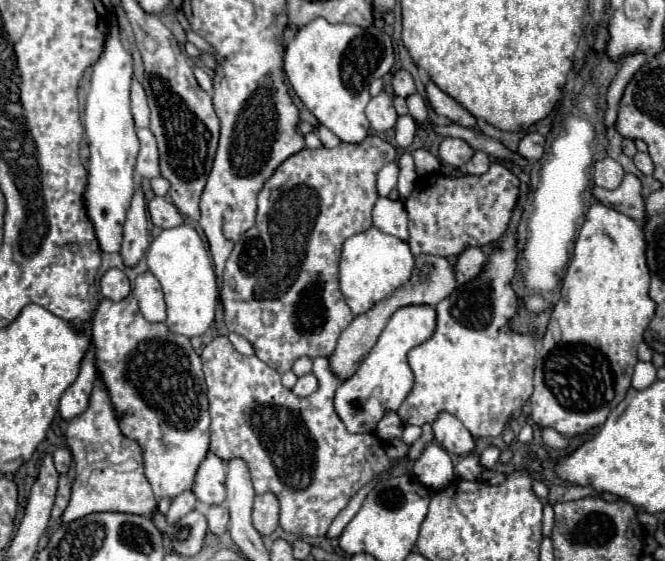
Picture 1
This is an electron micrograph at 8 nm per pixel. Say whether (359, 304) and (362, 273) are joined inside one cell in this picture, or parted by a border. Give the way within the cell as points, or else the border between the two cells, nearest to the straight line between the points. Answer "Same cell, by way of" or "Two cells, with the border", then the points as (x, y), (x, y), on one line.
Same cell, by way of (372, 281)

